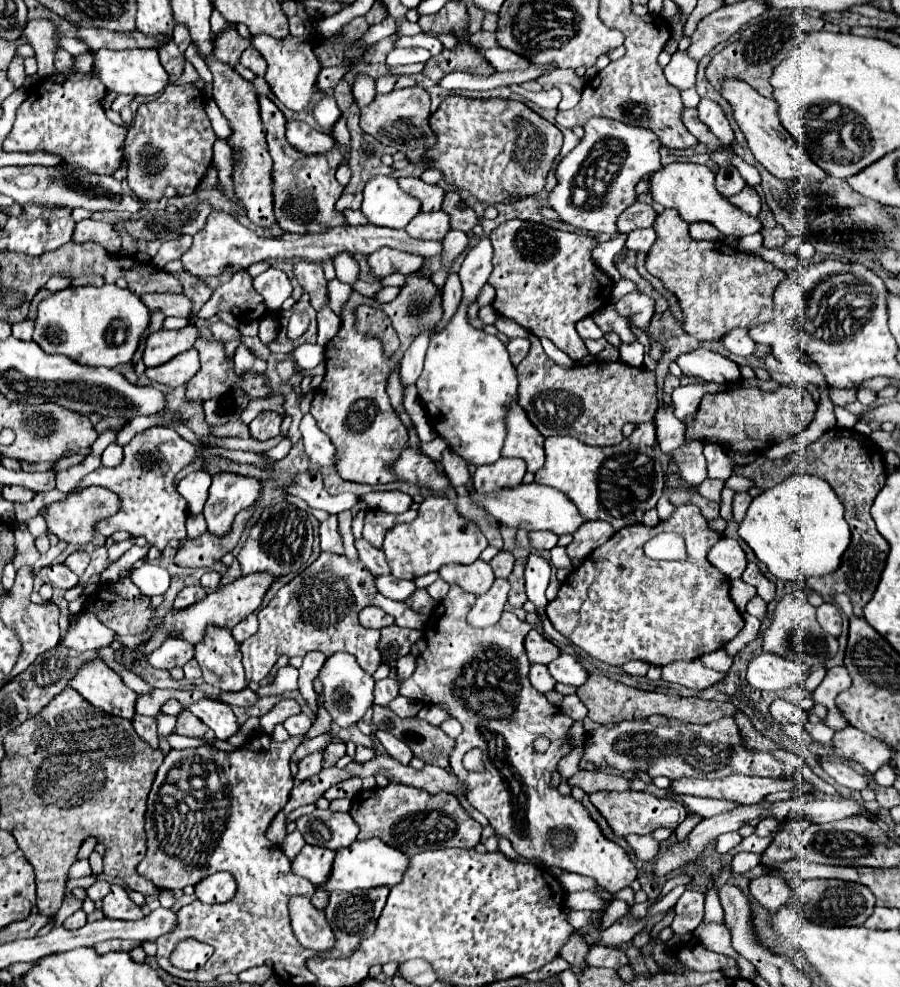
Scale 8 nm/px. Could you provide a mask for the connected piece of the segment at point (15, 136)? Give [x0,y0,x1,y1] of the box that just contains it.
[3,72,127,174]

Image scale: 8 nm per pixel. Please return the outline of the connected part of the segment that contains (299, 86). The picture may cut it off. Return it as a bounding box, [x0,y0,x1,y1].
[251,34,321,112]

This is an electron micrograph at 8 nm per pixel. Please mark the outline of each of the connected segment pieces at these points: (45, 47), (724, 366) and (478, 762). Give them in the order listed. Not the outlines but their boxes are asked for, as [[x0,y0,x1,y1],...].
[[25,20,61,78],[677,348,741,384],[464,748,483,772]]

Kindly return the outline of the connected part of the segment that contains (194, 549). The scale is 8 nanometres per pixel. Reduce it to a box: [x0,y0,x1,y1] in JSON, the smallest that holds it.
[175,506,253,568]

